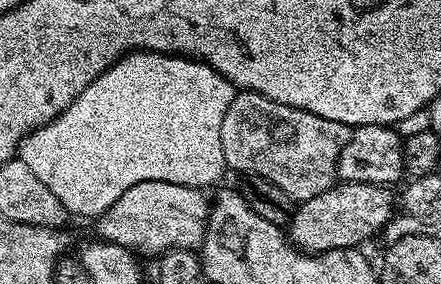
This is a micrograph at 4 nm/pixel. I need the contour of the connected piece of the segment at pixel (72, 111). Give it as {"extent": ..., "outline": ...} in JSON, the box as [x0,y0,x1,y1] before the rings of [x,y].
{"extent":[17,51,237,216],"outline":[[[132,51],[117,59],[109,69],[105,69],[105,73],[101,73],[101,77],[90,83],[56,119],[37,128],[36,131],[29,132],[19,145],[17,157],[25,161],[25,165],[29,165],[33,177],[37,177],[37,181],[41,181],[41,185],[45,185],[49,193],[53,193],[53,197],[57,197],[57,201],[61,201],[61,205],[72,216],[104,215],[107,210],[114,207],[121,193],[125,193],[125,189],[133,189],[133,185],[141,185],[141,181],[169,181],[173,185],[207,189],[210,183],[215,183],[222,177],[227,167],[221,149],[221,121],[225,121],[225,109],[229,109],[229,101],[233,101],[236,94],[237,88],[207,63],[188,59],[186,55],[162,55],[159,51]]]}

